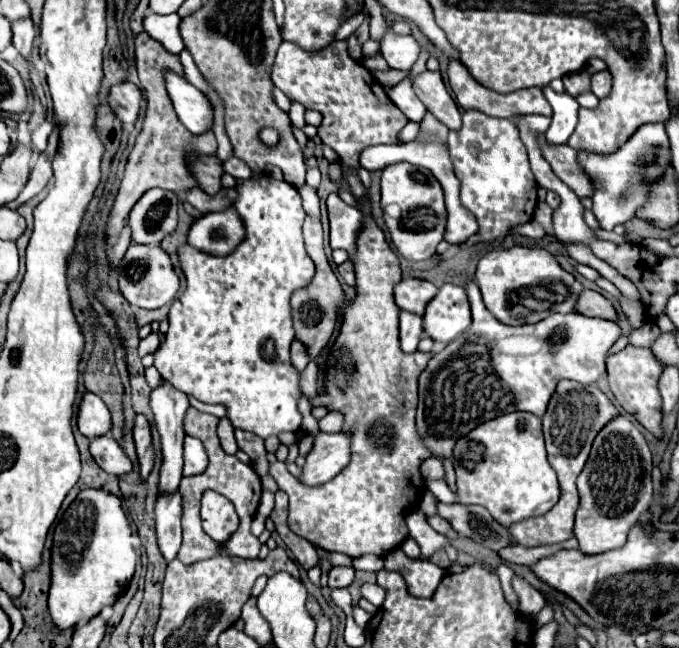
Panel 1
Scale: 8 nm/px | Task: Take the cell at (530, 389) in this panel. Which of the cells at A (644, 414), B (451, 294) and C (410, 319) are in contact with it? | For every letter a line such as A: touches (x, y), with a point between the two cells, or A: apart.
A: touches (605, 366)
B: touches (471, 318)
C: apart

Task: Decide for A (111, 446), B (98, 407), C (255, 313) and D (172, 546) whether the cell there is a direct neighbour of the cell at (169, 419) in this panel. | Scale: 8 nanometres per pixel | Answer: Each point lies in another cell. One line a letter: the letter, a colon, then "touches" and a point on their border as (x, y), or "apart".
A: apart
B: apart
C: touches (176, 386)
D: touches (168, 491)

